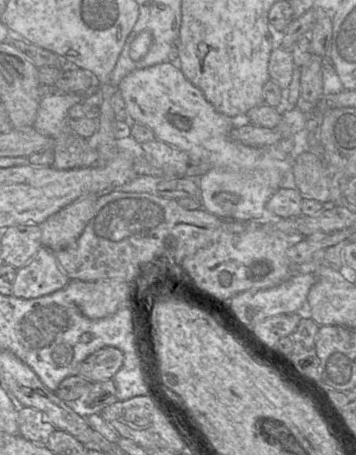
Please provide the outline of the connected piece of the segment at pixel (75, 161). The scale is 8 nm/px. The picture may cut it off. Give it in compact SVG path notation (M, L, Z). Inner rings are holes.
M50 93L41 98L33 127L35 130L54 141L55 160L52 167L58 170L90 167L97 160L97 151L91 147L91 140L77 134L67 123L68 110L82 102L84 94Z

